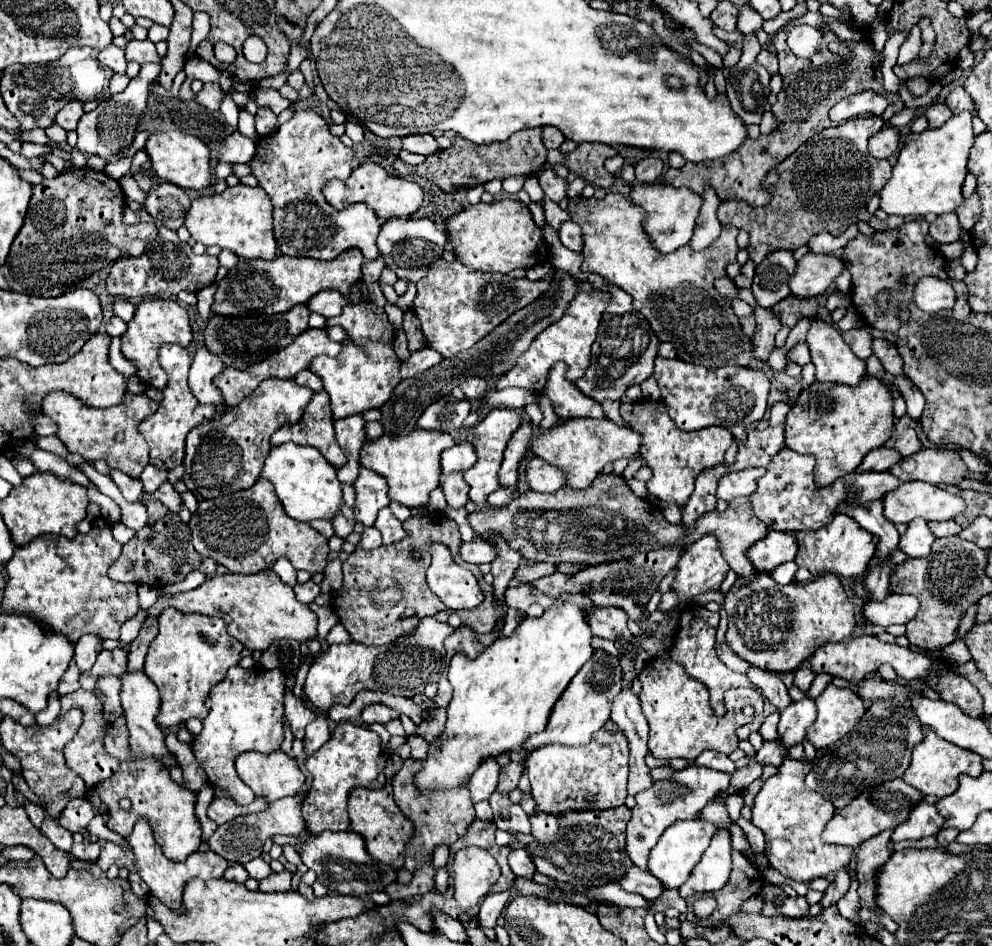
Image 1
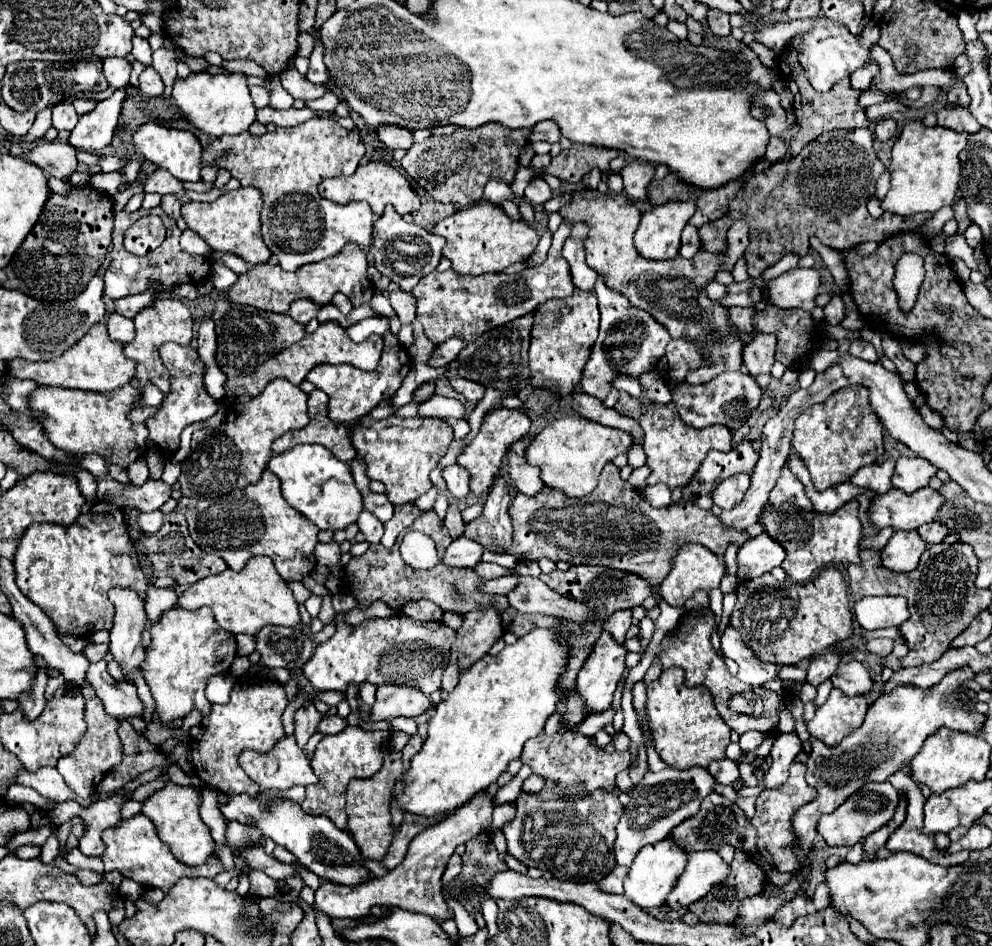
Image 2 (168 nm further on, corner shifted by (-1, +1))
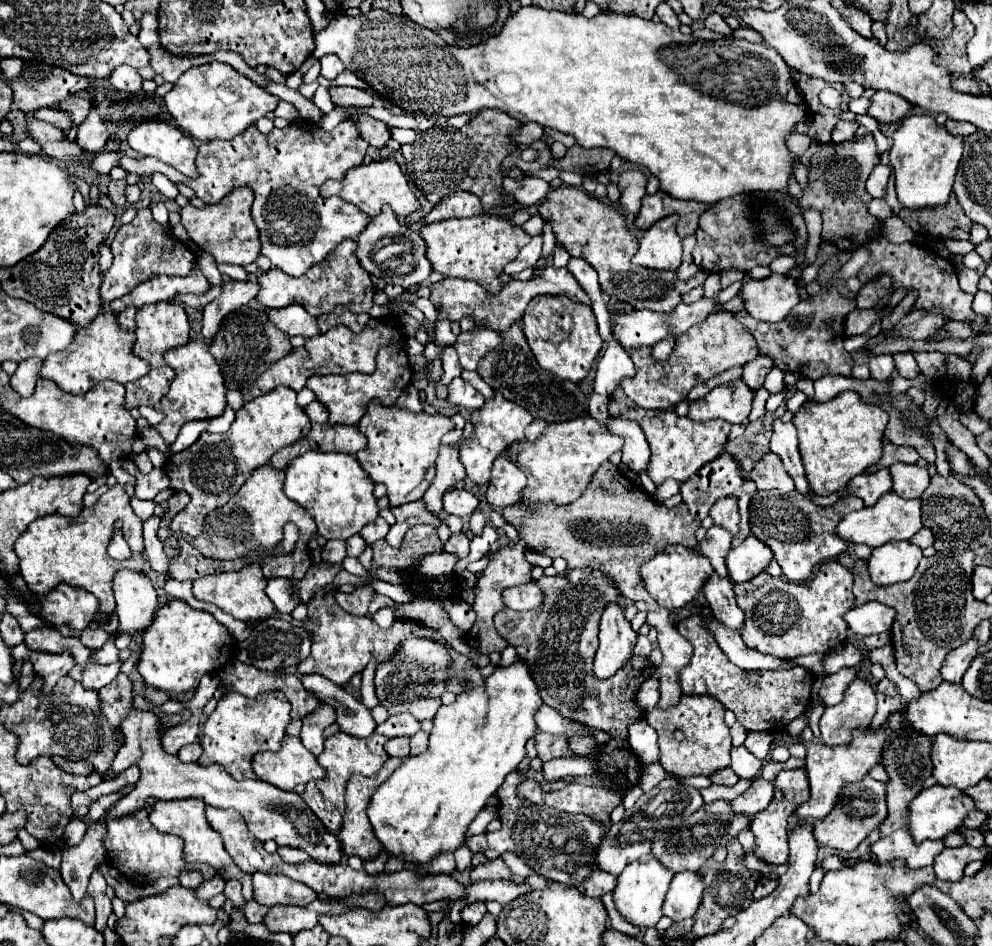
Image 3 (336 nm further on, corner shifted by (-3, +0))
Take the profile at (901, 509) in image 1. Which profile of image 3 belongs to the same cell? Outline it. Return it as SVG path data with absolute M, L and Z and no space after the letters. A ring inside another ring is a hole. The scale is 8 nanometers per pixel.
M886 493L874 507L864 507L860 511L852 511L842 517L836 527L836 533L848 543L862 543L868 547L880 547L888 541L906 541L916 531L920 531L920 499L902 499L896 493Z

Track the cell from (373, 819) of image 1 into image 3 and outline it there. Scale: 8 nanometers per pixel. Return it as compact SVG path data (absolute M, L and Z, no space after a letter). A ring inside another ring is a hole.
M388 759L386 765L382 767L382 771L376 775L376 777L364 777L364 775L352 775L348 785L346 785L346 813L342 817L342 827L338 831L338 839L340 839L340 845L342 845L342 851L346 857L360 857L360 859L370 859L370 857L376 857L378 851L382 849L380 843L376 841L374 837L374 831L372 831L372 825L368 821L368 815L366 815L366 807L368 807L368 801L372 797L372 793L392 775L392 771L396 767L400 767L400 759Z

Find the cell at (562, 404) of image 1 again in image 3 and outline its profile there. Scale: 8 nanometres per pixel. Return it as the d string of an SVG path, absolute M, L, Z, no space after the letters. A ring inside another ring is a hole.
M612 417L608 421L608 431L624 437L622 463L626 463L628 469L634 471L634 473L646 471L648 461L650 461L650 447L648 447L648 441L646 441L640 425L636 421L626 421L626 419Z

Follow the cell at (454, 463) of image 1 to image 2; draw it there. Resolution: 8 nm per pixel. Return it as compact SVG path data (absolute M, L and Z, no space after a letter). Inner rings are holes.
M452 464L452 466L446 466L442 470L442 478L446 480L446 486L450 490L450 494L454 498L464 498L470 494L468 490L468 480L470 480L470 474L466 472L466 468L462 468L460 464Z

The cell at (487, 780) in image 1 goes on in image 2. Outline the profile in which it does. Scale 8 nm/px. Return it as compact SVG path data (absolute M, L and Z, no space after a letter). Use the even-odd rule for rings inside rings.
M478 792L470 804L464 804L454 816L446 816L442 822L422 830L414 840L410 842L408 854L400 866L390 870L384 878L372 878L366 884L360 886L340 886L332 884L328 880L322 880L322 888L316 890L316 900L314 908L326 912L330 918L362 918L370 914L370 908L374 904L378 906L398 906L410 912L426 914L438 922L452 918L450 908L446 906L442 898L442 874L446 868L448 858L452 856L454 848L458 844L468 842L480 832L490 832L490 822L492 822L492 796L488 792Z

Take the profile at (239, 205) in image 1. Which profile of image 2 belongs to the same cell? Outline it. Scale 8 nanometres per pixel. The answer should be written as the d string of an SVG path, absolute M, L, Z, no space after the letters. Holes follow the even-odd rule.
M238 188L232 190L218 200L206 202L186 202L182 206L182 218L186 220L188 228L194 230L212 250L232 252L244 258L248 264L268 262L270 250L266 248L262 234L260 234L260 210L262 210L262 194L256 188Z

